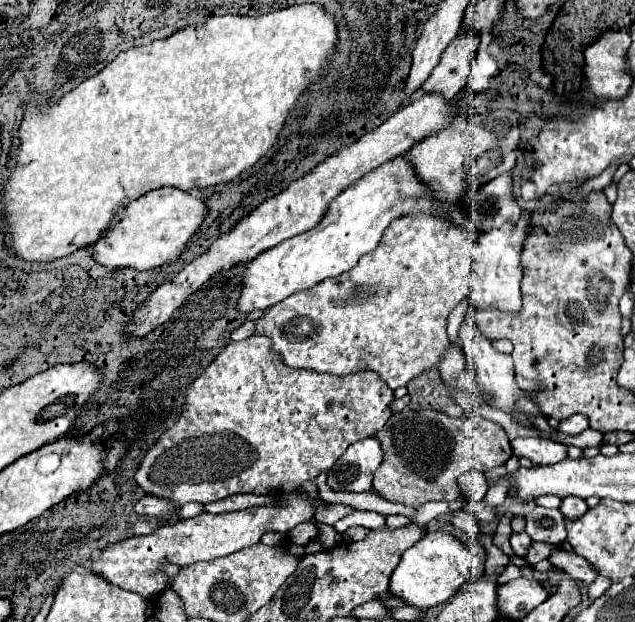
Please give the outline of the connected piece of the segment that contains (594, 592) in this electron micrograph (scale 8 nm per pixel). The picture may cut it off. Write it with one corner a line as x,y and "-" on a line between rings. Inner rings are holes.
598,576
596,580
588,587
588,596
591,601
596,600
602,596
611,585
609,578
605,576

